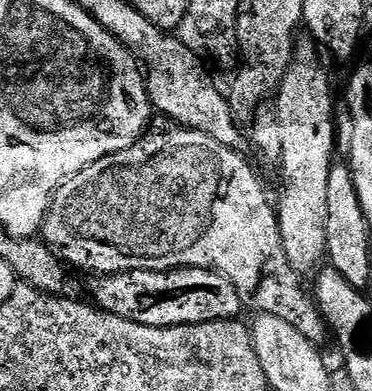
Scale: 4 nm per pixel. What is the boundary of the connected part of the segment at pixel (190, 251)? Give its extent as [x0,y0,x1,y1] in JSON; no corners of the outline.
[41,119,329,345]

